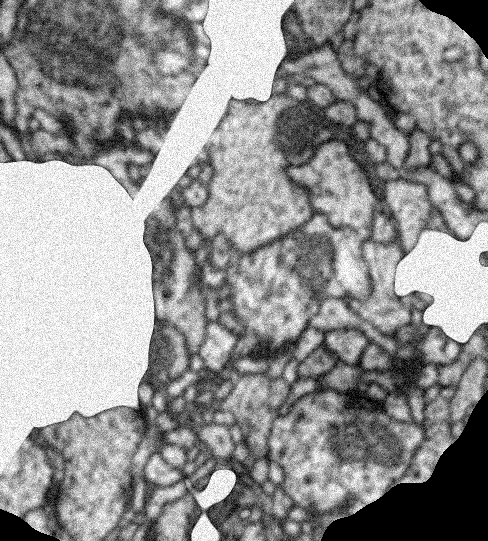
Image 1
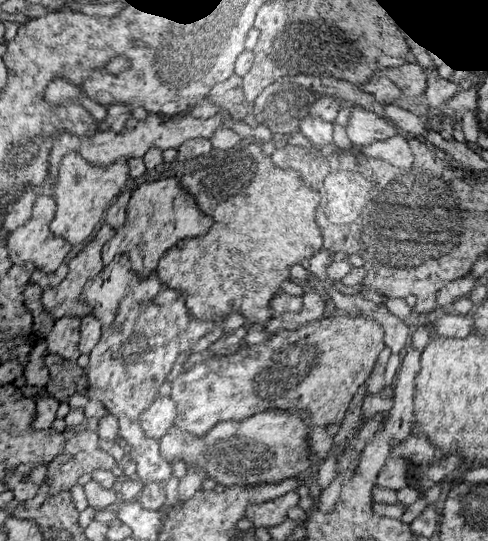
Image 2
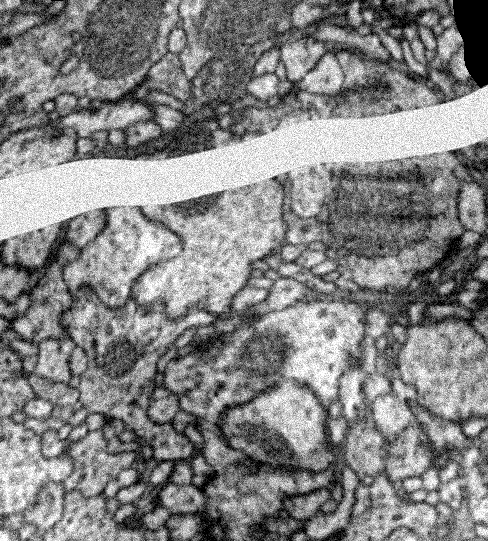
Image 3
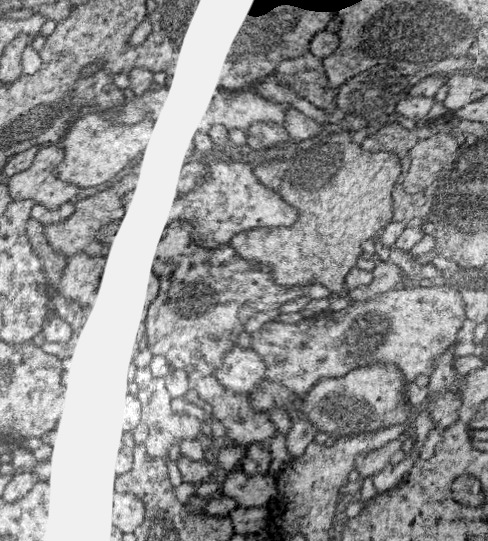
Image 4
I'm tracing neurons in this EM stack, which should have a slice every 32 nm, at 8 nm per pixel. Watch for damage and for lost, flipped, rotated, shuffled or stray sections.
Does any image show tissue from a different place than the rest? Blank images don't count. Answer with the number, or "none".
none

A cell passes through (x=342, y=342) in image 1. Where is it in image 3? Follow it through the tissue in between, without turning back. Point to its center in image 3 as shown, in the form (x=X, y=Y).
(x=54, y=363)

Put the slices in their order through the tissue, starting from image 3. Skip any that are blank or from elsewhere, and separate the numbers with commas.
3, 4, 2, 1

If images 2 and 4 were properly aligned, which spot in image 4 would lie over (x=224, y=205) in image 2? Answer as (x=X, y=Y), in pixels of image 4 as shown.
(x=309, y=199)

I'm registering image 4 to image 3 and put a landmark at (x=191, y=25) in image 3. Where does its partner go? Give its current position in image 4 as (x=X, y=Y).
(x=347, y=33)

